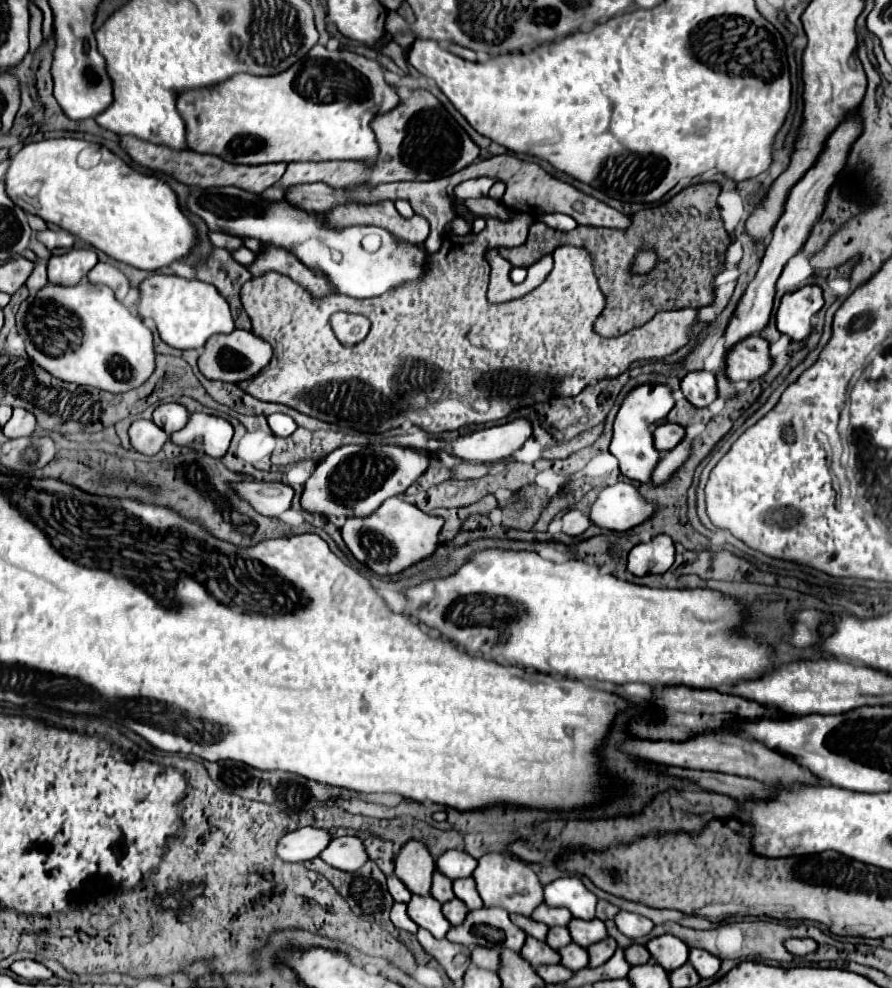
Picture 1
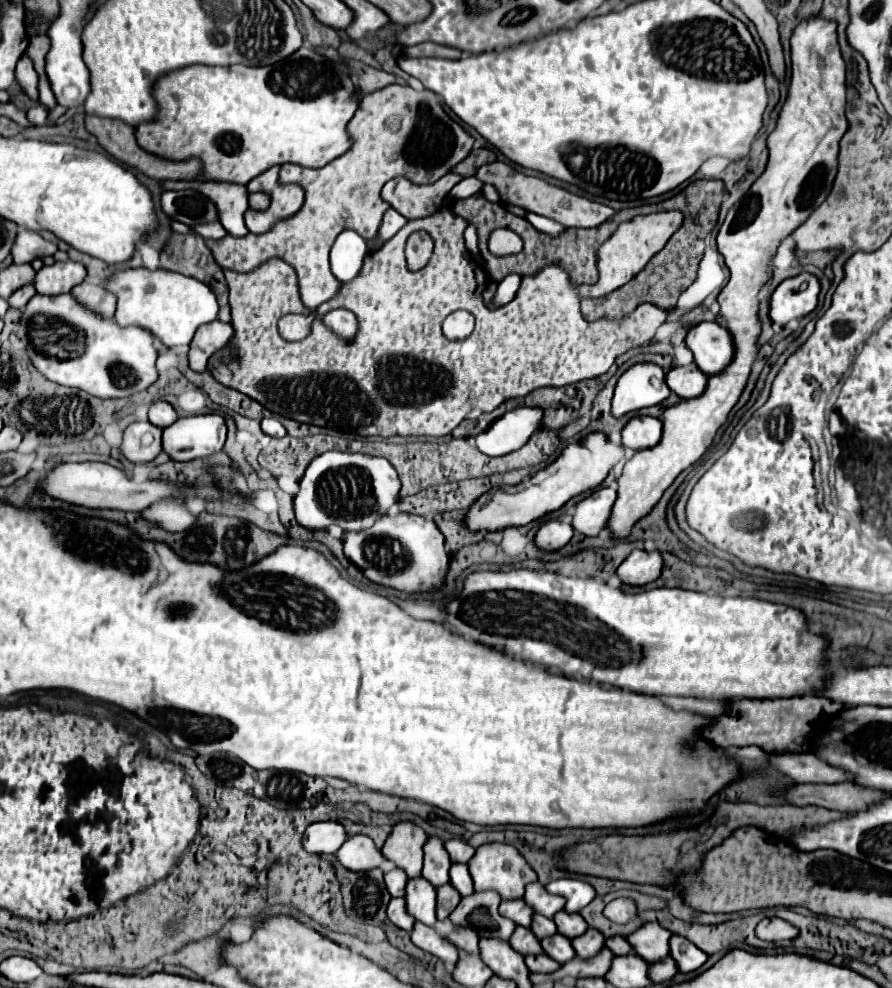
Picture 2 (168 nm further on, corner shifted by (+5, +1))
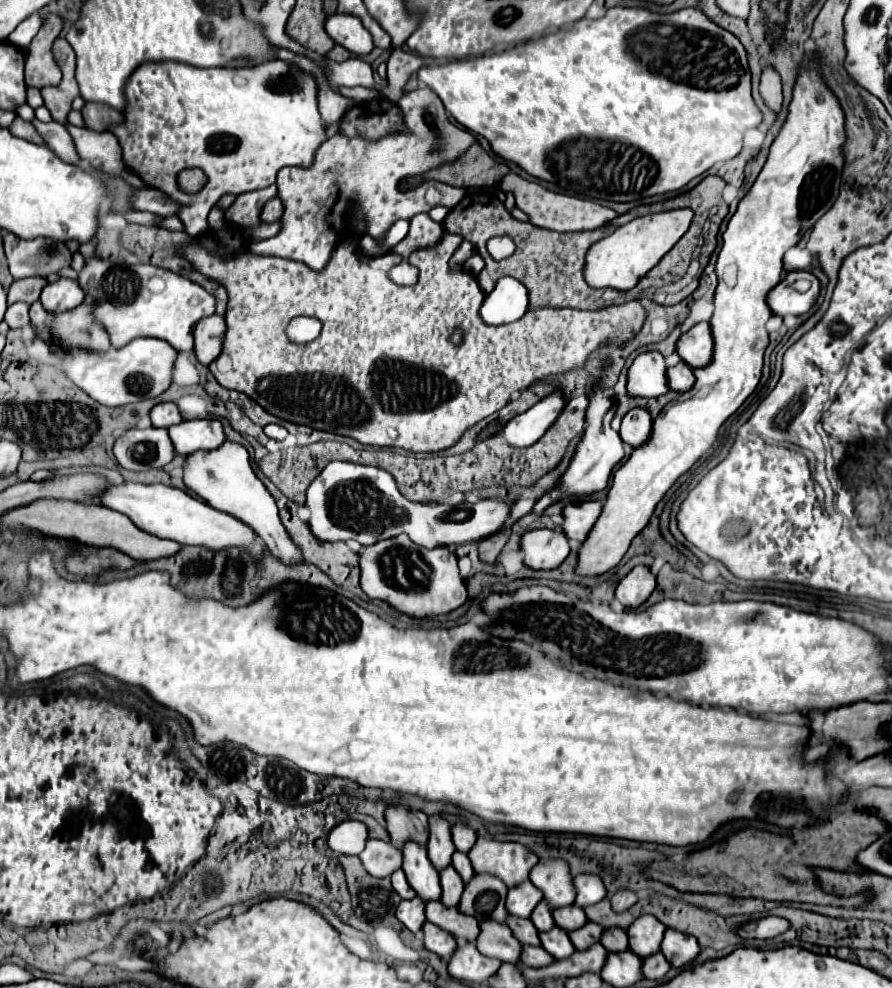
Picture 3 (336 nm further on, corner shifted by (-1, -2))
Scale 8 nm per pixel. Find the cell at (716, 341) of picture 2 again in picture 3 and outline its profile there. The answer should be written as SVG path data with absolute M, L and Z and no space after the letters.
M700 322L692 326L686 334L682 334L682 338L676 344L676 350L680 358L692 368L702 368L710 364L714 354L714 338L710 324Z

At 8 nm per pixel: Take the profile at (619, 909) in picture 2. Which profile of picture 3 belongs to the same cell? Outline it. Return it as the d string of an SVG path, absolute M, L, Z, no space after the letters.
M618 890L612 896L612 910L614 912L626 912L630 906L634 906L638 902L638 896L632 890Z

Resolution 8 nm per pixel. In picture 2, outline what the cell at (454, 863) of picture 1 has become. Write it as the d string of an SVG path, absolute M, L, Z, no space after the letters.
M448 839L446 851L450 853L450 859L456 863L468 863L470 857L474 855L474 847L468 845L468 841L464 839Z

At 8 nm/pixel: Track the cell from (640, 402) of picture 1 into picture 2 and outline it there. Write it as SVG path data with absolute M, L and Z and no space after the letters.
M636 363L628 367L616 383L612 415L622 417L624 413L658 405L668 395L670 389L664 381L664 371L654 363Z

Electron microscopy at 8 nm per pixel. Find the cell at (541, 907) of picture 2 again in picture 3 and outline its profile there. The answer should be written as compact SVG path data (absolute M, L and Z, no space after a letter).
M540 860L530 872L530 882L544 894L552 910L574 904L574 886L564 860Z

